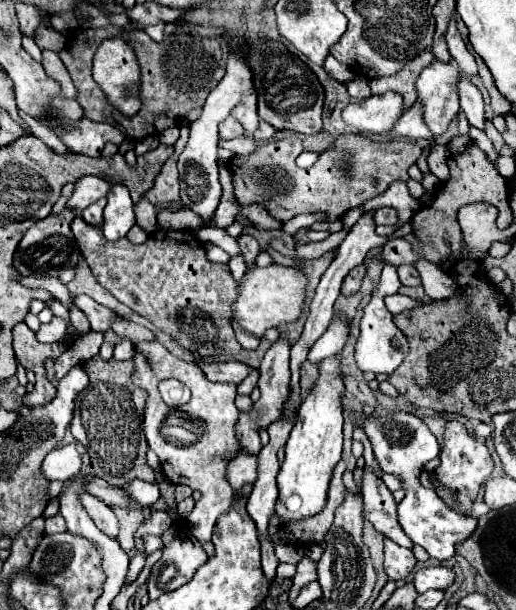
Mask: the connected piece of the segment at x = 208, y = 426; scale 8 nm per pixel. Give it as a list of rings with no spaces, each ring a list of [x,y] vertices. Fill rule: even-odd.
[[[131,341],[133,343],[133,383],[147,391],[145,403],[145,437],[149,449],[153,449],[163,465],[169,481],[179,485],[189,485],[191,489],[199,489],[201,498],[189,515],[189,531],[193,537],[203,543],[211,541],[211,529],[219,515],[229,511],[229,503],[233,497],[233,487],[227,481],[227,465],[237,457],[239,439],[235,435],[235,423],[239,419],[239,411],[235,407],[235,385],[231,383],[213,383],[195,363],[185,363],[171,355],[159,341]],[[163,379],[179,379],[191,389],[191,399],[187,405],[169,407],[159,395],[159,381]]]

